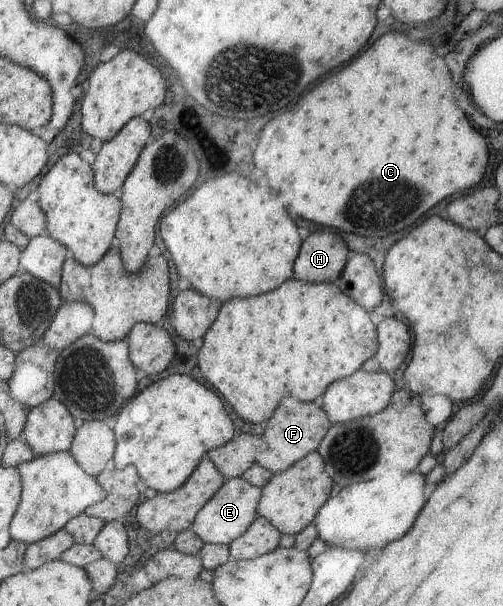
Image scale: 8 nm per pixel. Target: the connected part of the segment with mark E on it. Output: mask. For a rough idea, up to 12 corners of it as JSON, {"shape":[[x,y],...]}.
{"shape":[[241,476],[222,486],[190,528],[203,543],[230,544],[257,517],[261,489]]}

